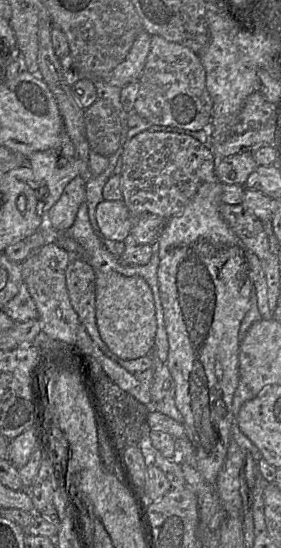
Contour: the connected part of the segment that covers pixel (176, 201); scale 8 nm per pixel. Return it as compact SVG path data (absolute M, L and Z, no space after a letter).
M142 131L123 143L115 174L121 178L123 202L133 218L144 214L156 214L170 219L182 212L192 200L199 187L206 181L217 179L215 168L218 162L210 145L205 145L197 139L173 132Z

